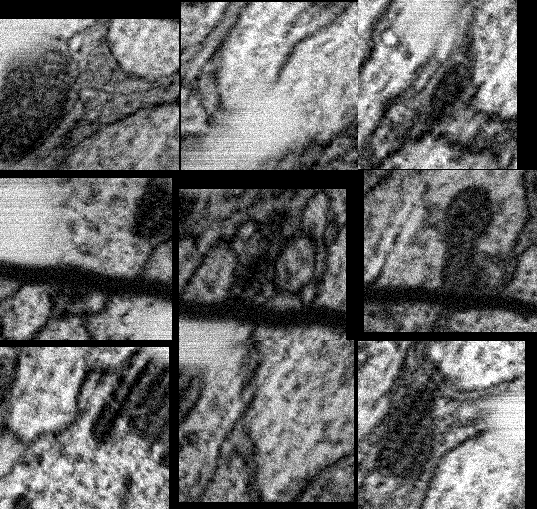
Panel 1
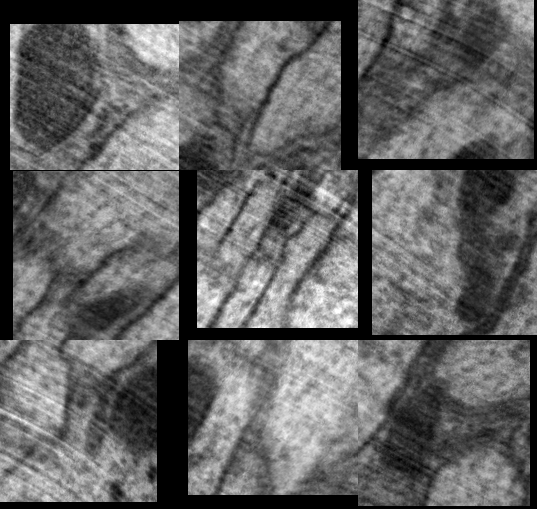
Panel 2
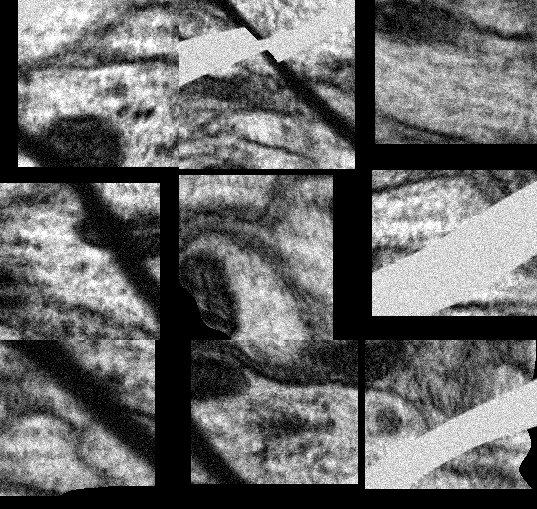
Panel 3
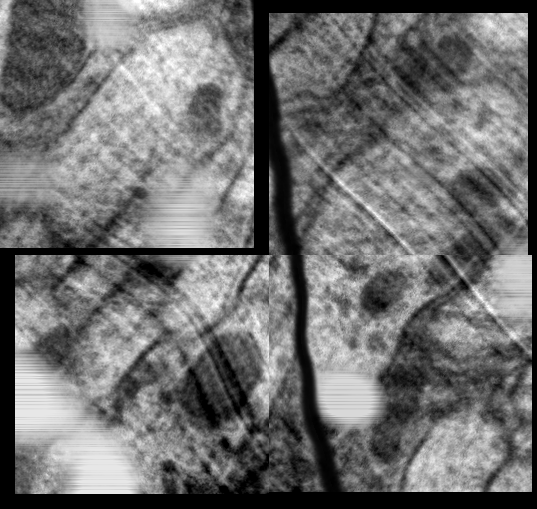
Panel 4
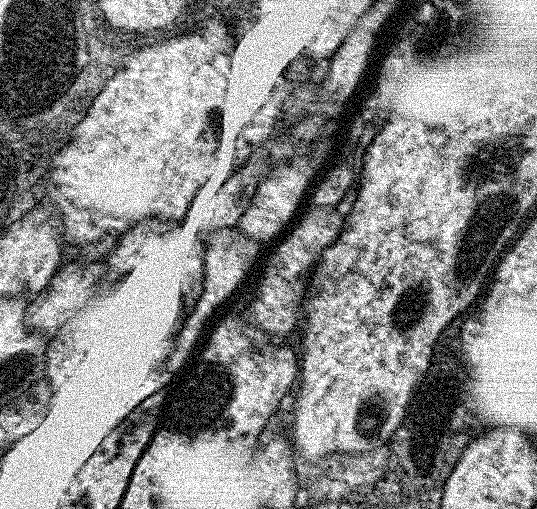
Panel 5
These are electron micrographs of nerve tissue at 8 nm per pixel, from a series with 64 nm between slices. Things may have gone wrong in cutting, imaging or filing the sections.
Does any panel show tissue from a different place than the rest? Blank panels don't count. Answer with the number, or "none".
none

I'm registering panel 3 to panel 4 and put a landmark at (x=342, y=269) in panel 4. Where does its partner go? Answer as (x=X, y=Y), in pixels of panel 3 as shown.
(x=271, y=469)

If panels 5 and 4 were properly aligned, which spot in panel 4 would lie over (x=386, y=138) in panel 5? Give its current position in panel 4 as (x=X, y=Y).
(x=361, y=158)

